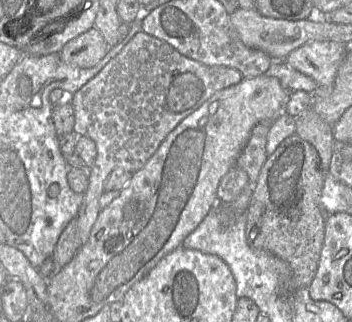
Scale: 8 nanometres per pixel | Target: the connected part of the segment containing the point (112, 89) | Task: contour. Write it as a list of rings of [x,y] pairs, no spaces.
[[[140,31],[95,77],[73,94],[71,103],[75,115],[74,131],[91,138],[97,148],[95,163],[88,175],[89,184],[76,217],[79,246],[87,242],[101,210],[99,199],[110,173],[117,168],[132,174],[141,169],[184,118],[197,110],[213,94],[238,84],[243,78],[241,72],[235,68],[202,64],[180,54],[167,42]]]

